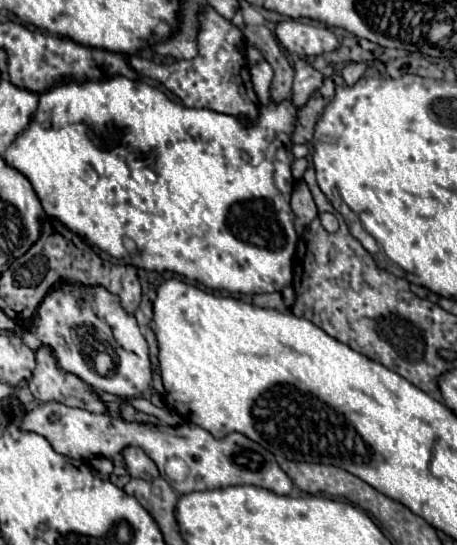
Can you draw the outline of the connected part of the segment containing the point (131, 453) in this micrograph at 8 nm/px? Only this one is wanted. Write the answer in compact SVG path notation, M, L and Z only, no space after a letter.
M127 447L123 451L123 459L127 463L127 471L131 477L139 477L145 481L153 481L159 477L157 465L153 463L153 459L149 459L149 455L139 449L139 447Z

